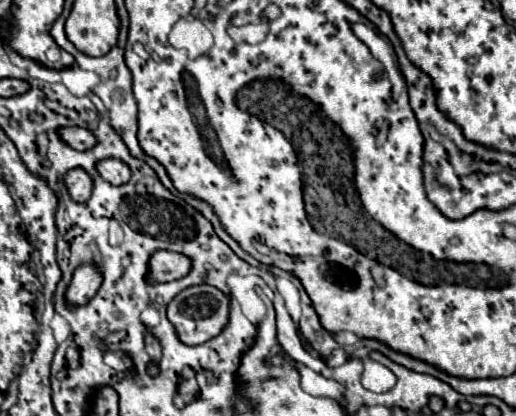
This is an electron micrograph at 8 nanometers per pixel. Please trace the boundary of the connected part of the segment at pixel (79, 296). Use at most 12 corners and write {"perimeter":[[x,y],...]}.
{"perimeter":[[81,265],[65,291],[67,305],[89,303],[101,285],[95,265]]}

